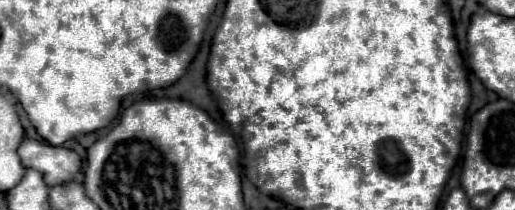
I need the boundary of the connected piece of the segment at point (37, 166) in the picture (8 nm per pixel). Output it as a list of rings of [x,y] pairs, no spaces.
[[[23,139],[19,147],[19,157],[25,167],[45,175],[43,181],[49,187],[73,181],[81,169],[81,157],[75,151],[53,147],[35,139]]]

